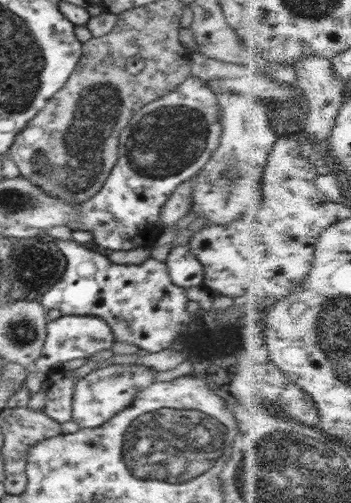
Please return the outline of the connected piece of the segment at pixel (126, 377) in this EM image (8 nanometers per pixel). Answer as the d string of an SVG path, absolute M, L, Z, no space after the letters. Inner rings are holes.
M105 365L93 370L75 383L72 402L72 421L82 429L100 427L117 413L131 406L141 390L155 382L156 370L144 365Z

